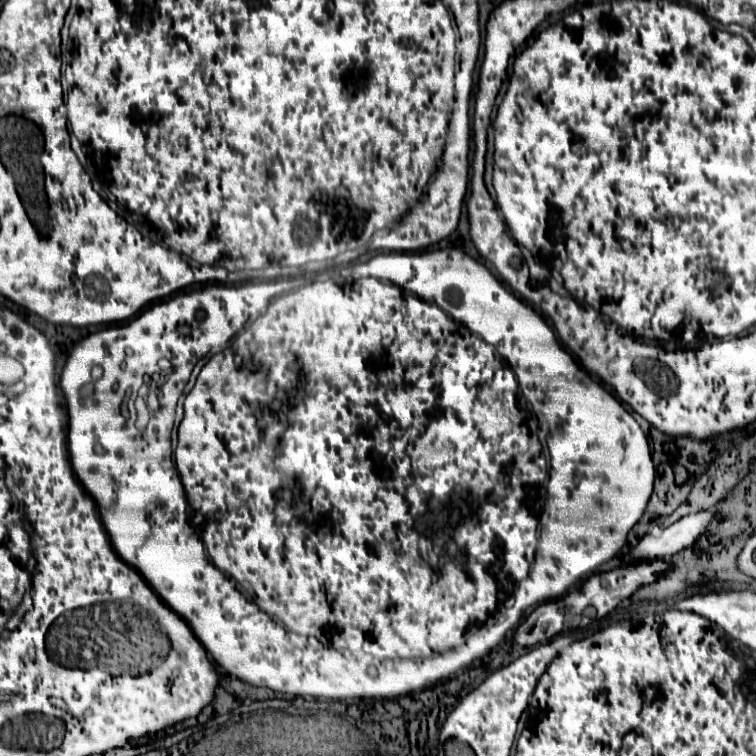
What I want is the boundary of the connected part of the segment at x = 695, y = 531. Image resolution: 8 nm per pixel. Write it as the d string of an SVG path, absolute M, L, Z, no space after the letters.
M714 508L700 510L696 514L688 514L664 528L660 534L646 534L640 544L630 552L632 558L670 558L684 548L692 548L700 536L708 532L708 528L722 520L720 512Z

